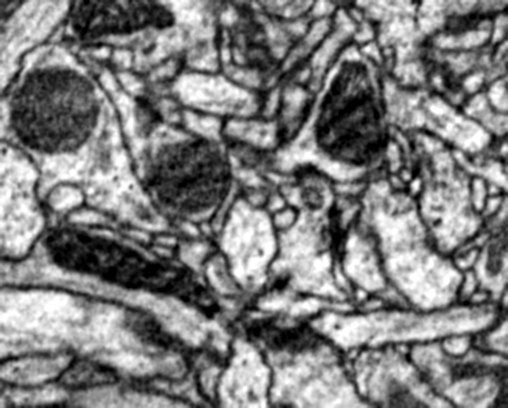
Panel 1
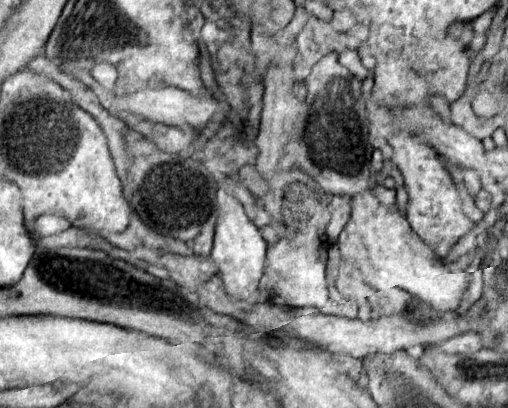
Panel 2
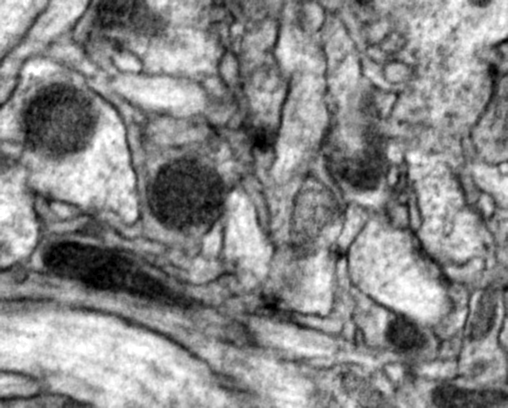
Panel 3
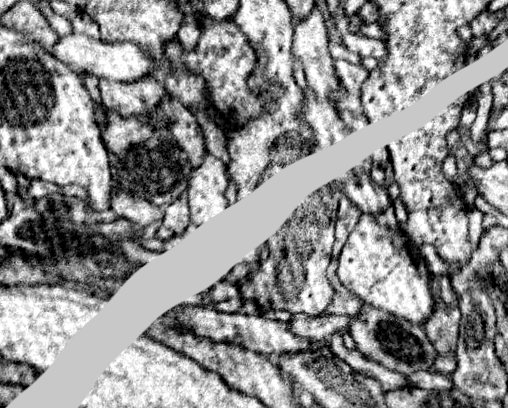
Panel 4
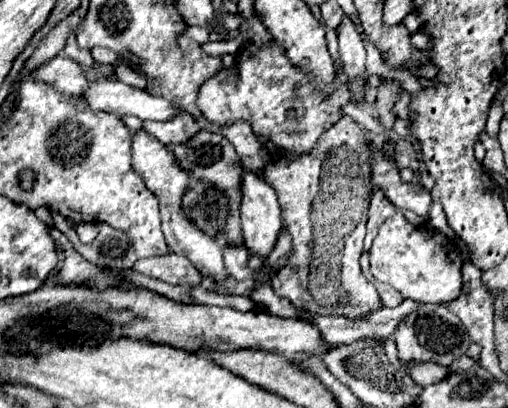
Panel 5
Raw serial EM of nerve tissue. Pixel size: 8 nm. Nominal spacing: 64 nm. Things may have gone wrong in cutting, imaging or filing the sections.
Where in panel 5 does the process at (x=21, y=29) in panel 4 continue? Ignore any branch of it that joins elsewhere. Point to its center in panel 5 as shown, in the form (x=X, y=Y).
(x=65, y=73)

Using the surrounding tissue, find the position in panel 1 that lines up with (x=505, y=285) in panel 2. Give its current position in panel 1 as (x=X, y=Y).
(x=495, y=286)

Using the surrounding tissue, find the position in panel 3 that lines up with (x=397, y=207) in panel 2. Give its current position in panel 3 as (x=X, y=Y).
(x=409, y=223)

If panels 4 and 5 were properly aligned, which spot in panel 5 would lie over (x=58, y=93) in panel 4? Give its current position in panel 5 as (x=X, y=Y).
(x=105, y=141)

